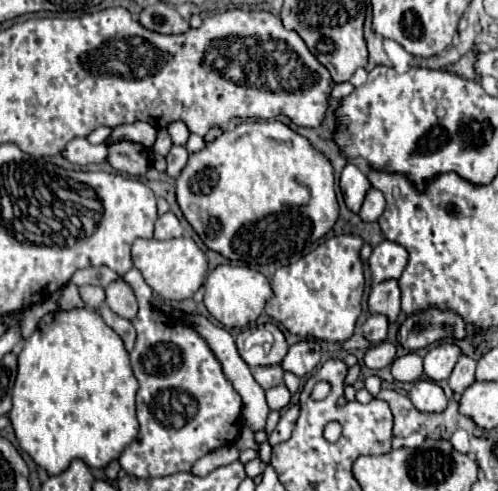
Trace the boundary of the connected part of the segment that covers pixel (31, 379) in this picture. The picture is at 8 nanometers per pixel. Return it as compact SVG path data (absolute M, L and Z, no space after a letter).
M73 309L69 313L45 315L43 323L39 323L37 331L19 351L13 409L9 413L19 447L49 475L63 473L73 459L85 461L89 469L105 469L111 461L121 457L139 433L135 415L137 389L139 383L131 371L123 341L103 323L103 319L99 319L97 311Z

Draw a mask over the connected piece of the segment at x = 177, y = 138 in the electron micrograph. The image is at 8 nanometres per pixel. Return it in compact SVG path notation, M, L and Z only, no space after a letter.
M171 123L171 127L167 127L167 131L169 131L169 135L171 135L175 145L185 145L187 135L189 135L185 123Z

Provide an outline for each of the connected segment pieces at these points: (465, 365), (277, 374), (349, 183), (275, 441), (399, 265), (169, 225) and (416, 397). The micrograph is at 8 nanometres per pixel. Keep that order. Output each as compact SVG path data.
M461 355L449 377L449 387L455 393L463 393L473 381L475 381L475 361L467 355Z
M275 365L275 367L259 367L254 369L252 374L265 391L269 387L283 385L283 369L281 369L281 365Z
M349 163L341 173L341 183L339 185L341 185L345 205L349 207L349 211L359 213L359 209L363 205L363 199L365 199L367 191L371 189L371 183L369 183L367 175L359 167Z
M293 405L289 407L283 415L281 415L281 421L277 423L275 431L269 435L269 443L271 445L279 445L283 441L287 441L295 429L295 421L297 421L297 415L299 415L299 407Z
M381 241L369 257L369 271L373 283L399 279L405 265L407 265L407 251L391 241Z
M167 211L155 221L155 239L175 239L183 235L183 227L179 225L179 219Z
M429 379L417 381L409 391L409 399L423 413L441 413L447 409L447 403L449 403L443 389Z

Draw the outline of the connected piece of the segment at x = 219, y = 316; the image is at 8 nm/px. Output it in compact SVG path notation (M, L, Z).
M219 265L205 281L205 307L225 327L247 327L261 315L267 299L271 299L269 281L253 269Z

